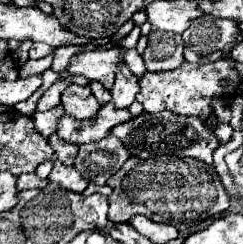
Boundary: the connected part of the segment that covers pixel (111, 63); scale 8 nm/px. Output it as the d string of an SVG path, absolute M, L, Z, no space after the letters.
M113 45L113 47L107 47L107 49L101 47L101 49L95 49L95 51L83 51L79 55L73 55L71 65L69 65L69 73L83 75L89 81L95 79L95 81L103 83L105 89L111 89L115 69L119 65L125 65L123 47Z

